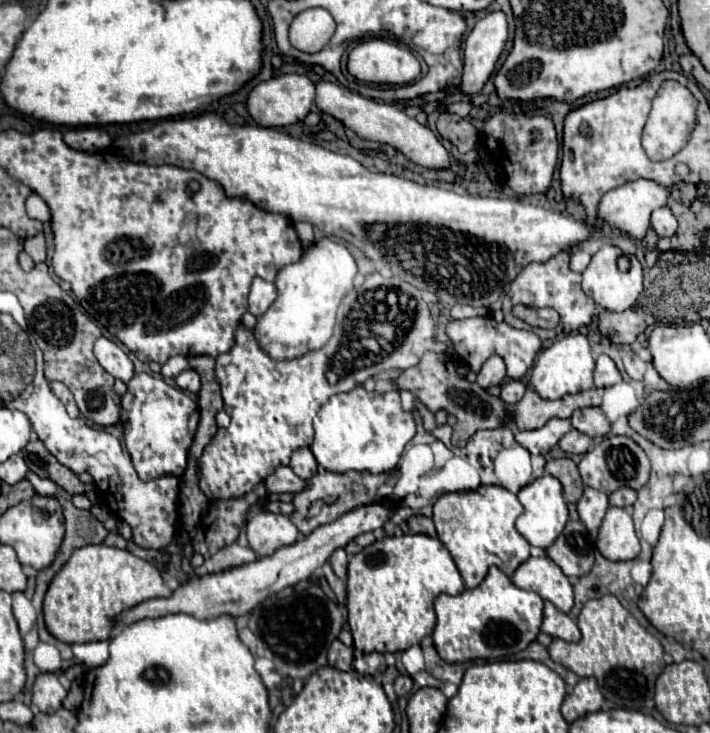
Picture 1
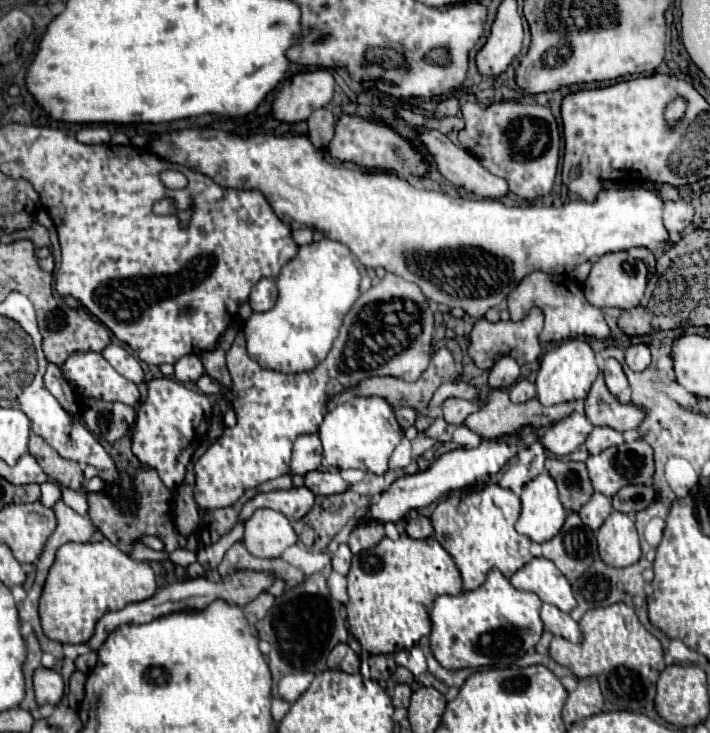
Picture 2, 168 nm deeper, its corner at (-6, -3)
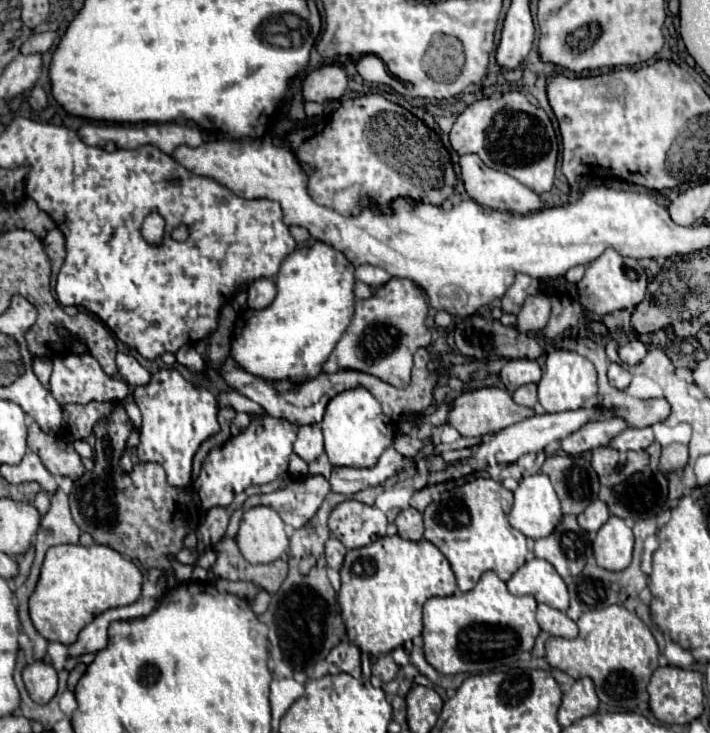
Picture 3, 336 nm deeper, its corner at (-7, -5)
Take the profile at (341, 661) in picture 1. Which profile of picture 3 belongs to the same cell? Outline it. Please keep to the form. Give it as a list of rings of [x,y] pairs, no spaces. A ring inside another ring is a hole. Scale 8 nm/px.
[[[342,641],[328,654],[329,673],[348,673],[356,678],[361,676],[361,651],[354,644]]]

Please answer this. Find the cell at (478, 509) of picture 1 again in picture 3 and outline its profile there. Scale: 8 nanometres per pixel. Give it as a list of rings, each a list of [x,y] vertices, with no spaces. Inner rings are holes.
[[[482,476],[444,490],[438,500],[426,506],[422,514],[424,536],[446,556],[462,592],[472,590],[486,570],[494,570],[506,582],[526,562],[526,536],[510,526],[510,508],[512,492],[500,482]]]

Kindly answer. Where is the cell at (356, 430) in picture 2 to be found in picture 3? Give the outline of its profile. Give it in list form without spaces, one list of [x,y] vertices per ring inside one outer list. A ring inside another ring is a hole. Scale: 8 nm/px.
[[[356,386],[336,394],[324,412],[324,420],[320,424],[324,434],[326,454],[332,466],[354,466],[354,468],[372,468],[380,454],[392,446],[394,440],[394,422],[382,412],[376,398],[364,388]]]

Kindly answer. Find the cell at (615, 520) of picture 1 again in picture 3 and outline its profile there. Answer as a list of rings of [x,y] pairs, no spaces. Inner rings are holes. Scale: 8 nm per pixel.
[[[610,516],[610,520],[598,530],[592,550],[596,564],[604,570],[618,572],[624,570],[632,560],[634,536],[622,518]]]

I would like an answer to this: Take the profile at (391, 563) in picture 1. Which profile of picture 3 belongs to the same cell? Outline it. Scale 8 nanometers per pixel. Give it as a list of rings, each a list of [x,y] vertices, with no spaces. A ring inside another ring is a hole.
[[[384,536],[372,546],[362,546],[360,550],[348,550],[344,564],[340,568],[340,590],[338,606],[340,616],[346,626],[350,642],[354,642],[362,652],[378,656],[388,654],[398,646],[404,646],[422,632],[422,606],[432,596],[452,596],[456,590],[454,572],[444,558],[444,554],[428,540],[402,540],[400,536]]]

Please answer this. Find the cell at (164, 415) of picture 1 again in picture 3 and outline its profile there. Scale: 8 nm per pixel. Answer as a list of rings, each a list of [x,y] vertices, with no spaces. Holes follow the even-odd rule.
[[[162,368],[152,374],[148,386],[134,388],[134,402],[142,412],[142,428],[140,428],[140,444],[138,458],[140,462],[156,462],[166,470],[166,478],[170,486],[184,488],[190,484],[192,458],[198,446],[220,432],[220,424],[216,420],[218,400],[216,394],[208,388],[194,388],[176,368]]]

